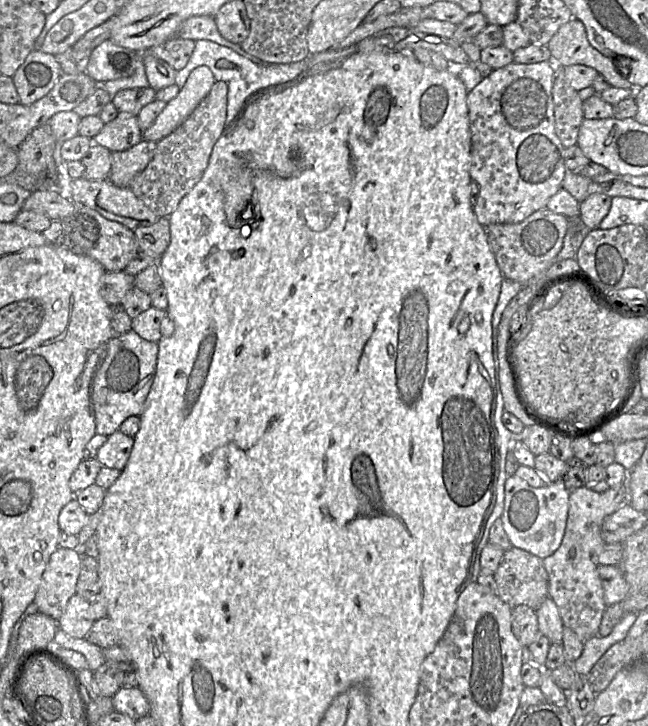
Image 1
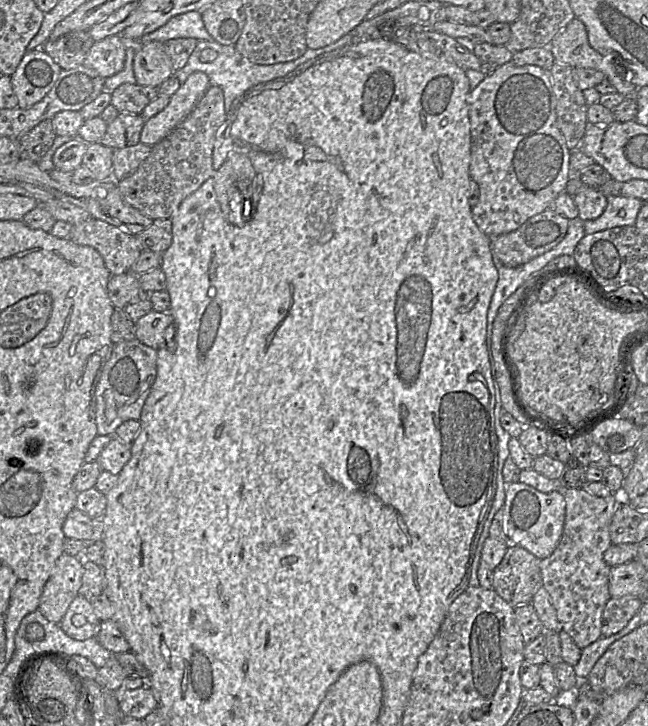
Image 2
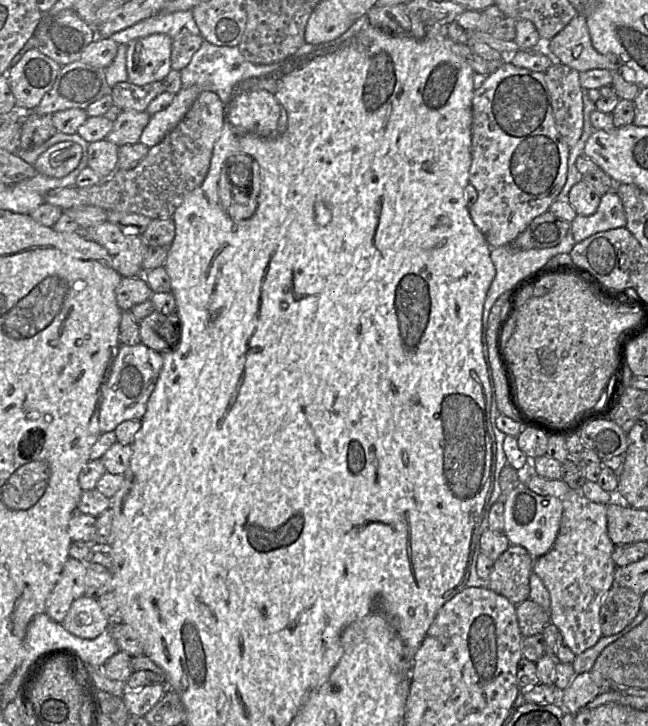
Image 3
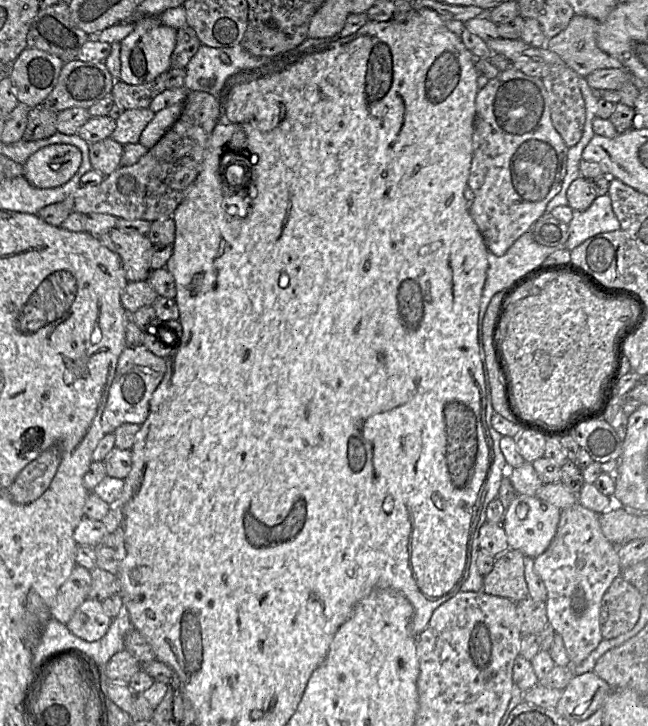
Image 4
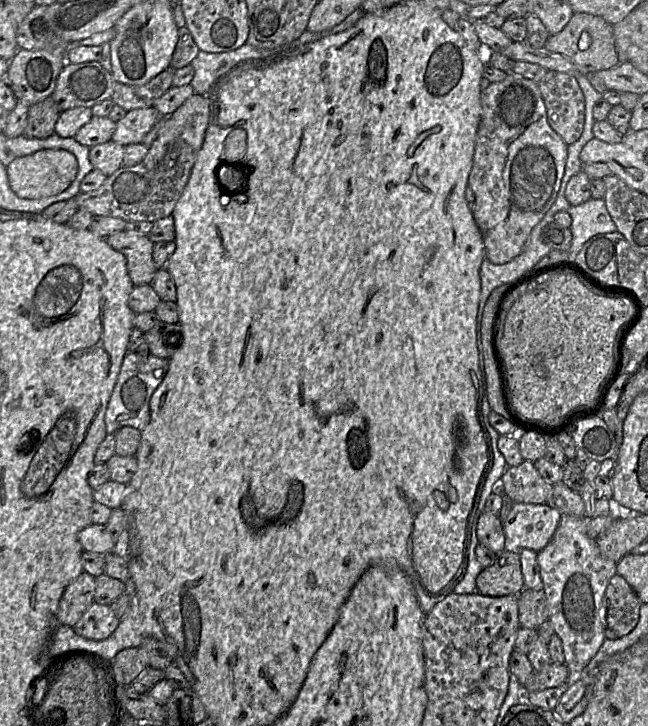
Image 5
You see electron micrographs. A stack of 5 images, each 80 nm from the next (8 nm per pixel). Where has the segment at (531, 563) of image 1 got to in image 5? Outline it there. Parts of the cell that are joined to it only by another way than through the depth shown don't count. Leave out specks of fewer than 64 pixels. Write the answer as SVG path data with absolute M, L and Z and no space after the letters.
M519 550L498 553L494 563L478 574L476 585L478 593L485 596L519 595L525 588Z

